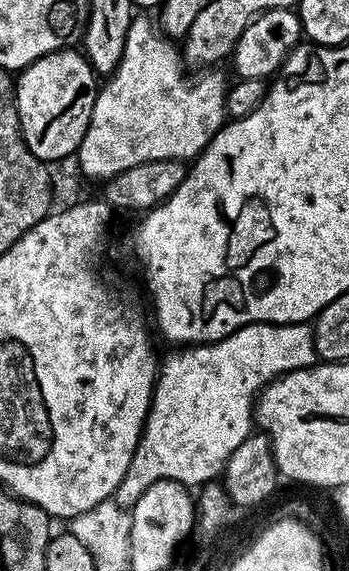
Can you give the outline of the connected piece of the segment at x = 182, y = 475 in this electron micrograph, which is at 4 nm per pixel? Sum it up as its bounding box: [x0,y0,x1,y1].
[115,323,318,511]

